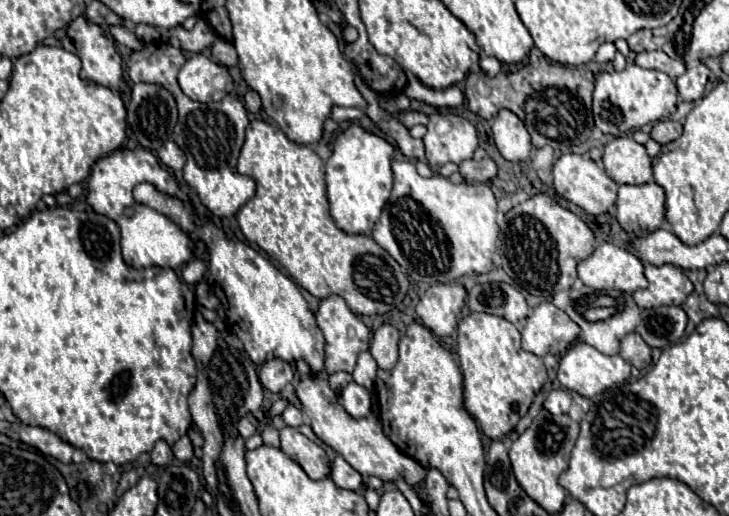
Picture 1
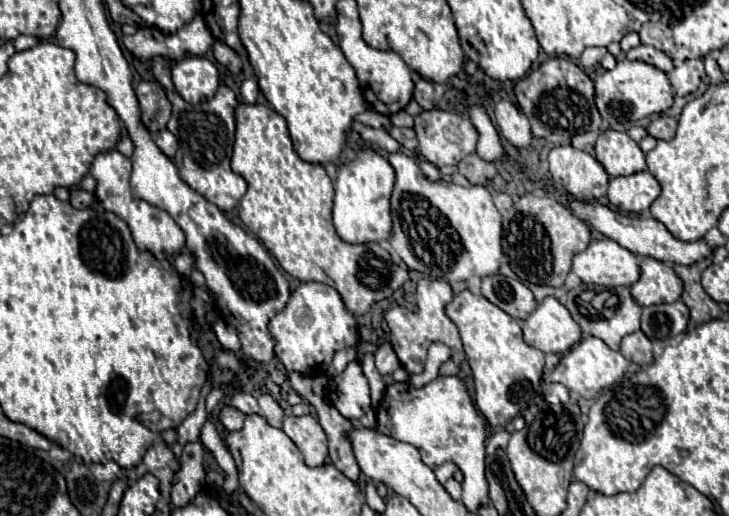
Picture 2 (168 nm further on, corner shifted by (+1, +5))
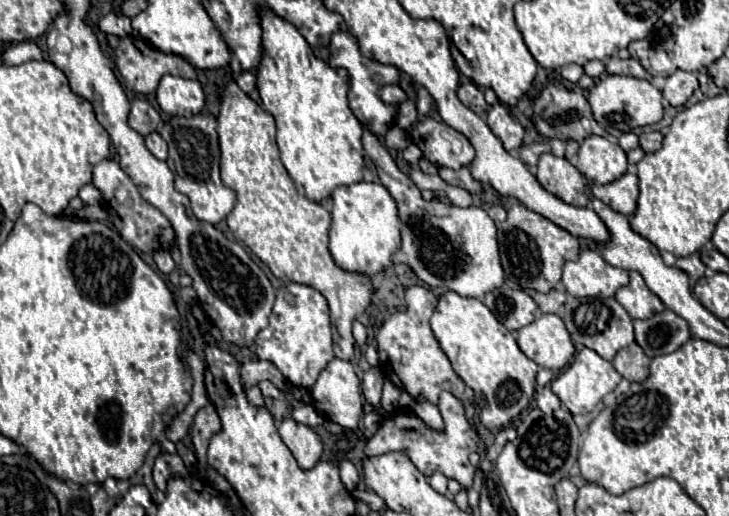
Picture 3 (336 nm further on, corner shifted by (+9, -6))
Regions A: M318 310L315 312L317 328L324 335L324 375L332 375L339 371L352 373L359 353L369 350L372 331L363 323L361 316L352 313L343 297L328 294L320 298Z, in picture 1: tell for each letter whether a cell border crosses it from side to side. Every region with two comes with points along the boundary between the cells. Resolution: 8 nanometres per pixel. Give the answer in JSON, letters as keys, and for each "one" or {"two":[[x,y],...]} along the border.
{"A":"one"}

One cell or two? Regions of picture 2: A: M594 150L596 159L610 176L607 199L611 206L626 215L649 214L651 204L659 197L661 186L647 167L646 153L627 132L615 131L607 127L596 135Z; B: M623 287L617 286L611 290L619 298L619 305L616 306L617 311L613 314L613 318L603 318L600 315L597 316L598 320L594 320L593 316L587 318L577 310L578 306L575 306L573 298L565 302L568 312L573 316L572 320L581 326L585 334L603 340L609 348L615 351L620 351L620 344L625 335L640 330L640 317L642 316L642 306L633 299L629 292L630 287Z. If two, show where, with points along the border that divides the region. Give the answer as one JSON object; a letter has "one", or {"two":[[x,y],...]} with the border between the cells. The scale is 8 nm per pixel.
{"A":{"two":[[648,169],[628,175],[610,177]]},"B":"one"}

